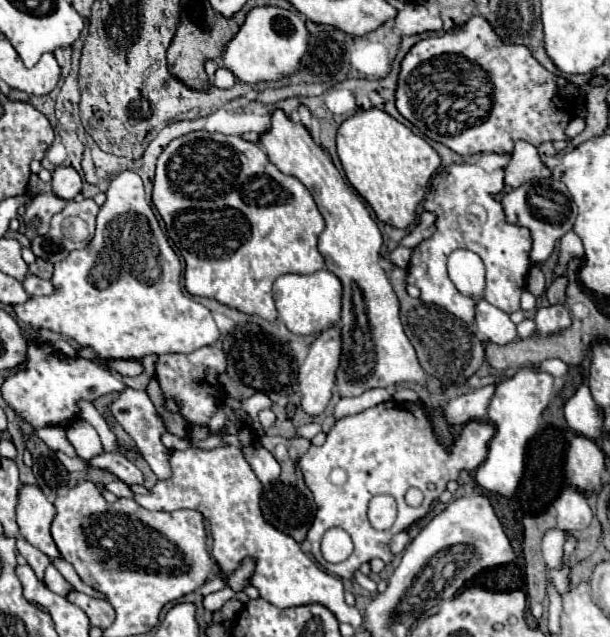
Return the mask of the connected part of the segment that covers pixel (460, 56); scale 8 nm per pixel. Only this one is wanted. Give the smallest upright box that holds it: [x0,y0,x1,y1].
[396,16,574,154]

